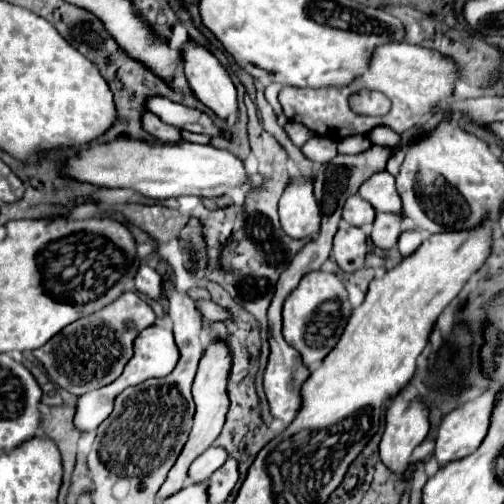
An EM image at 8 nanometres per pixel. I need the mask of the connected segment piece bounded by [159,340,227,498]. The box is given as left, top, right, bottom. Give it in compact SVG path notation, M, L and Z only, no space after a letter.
M213 340L207 346L207 350L205 350L205 354L199 362L199 370L197 370L197 376L195 376L195 382L193 382L193 398L195 398L195 404L197 404L197 412L195 412L193 428L189 432L189 440L183 446L175 466L169 470L169 476L159 490L159 498L167 498L167 496L179 492L185 486L189 464L199 454L203 454L205 448L209 448L213 444L213 440L219 436L223 422L225 422L225 412L227 412L227 388L225 386L227 386L227 346L219 340Z

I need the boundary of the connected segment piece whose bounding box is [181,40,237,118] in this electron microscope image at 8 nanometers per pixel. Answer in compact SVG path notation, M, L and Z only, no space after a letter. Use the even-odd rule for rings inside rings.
M187 40L181 50L183 72L189 88L207 108L219 118L229 118L237 112L237 92L221 62L201 44Z

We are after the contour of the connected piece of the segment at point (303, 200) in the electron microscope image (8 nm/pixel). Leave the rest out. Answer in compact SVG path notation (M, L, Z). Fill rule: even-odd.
M305 180L301 186L287 186L279 200L281 228L295 240L315 240L321 226L319 206L313 198L313 180Z

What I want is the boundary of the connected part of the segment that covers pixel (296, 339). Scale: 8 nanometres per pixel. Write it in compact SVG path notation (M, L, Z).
M309 272L303 276L299 286L287 296L283 306L283 338L291 344L299 354L307 368L315 362L321 362L331 348L335 348L351 308L347 306L347 292L343 282L331 272Z

